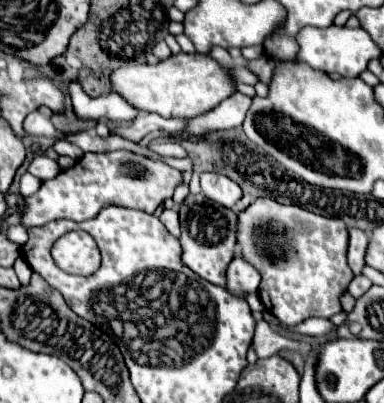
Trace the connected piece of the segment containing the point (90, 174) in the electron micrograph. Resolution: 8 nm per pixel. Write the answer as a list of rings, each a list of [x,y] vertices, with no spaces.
[[[131,151],[85,153],[73,167],[63,169],[57,177],[49,181],[43,181],[41,189],[35,195],[27,197],[23,225],[41,227],[53,219],[87,221],[107,205],[123,205],[145,213],[155,213],[155,209],[165,199],[173,197],[175,187],[179,187],[181,183],[183,173],[169,167],[165,161],[155,161]]]

